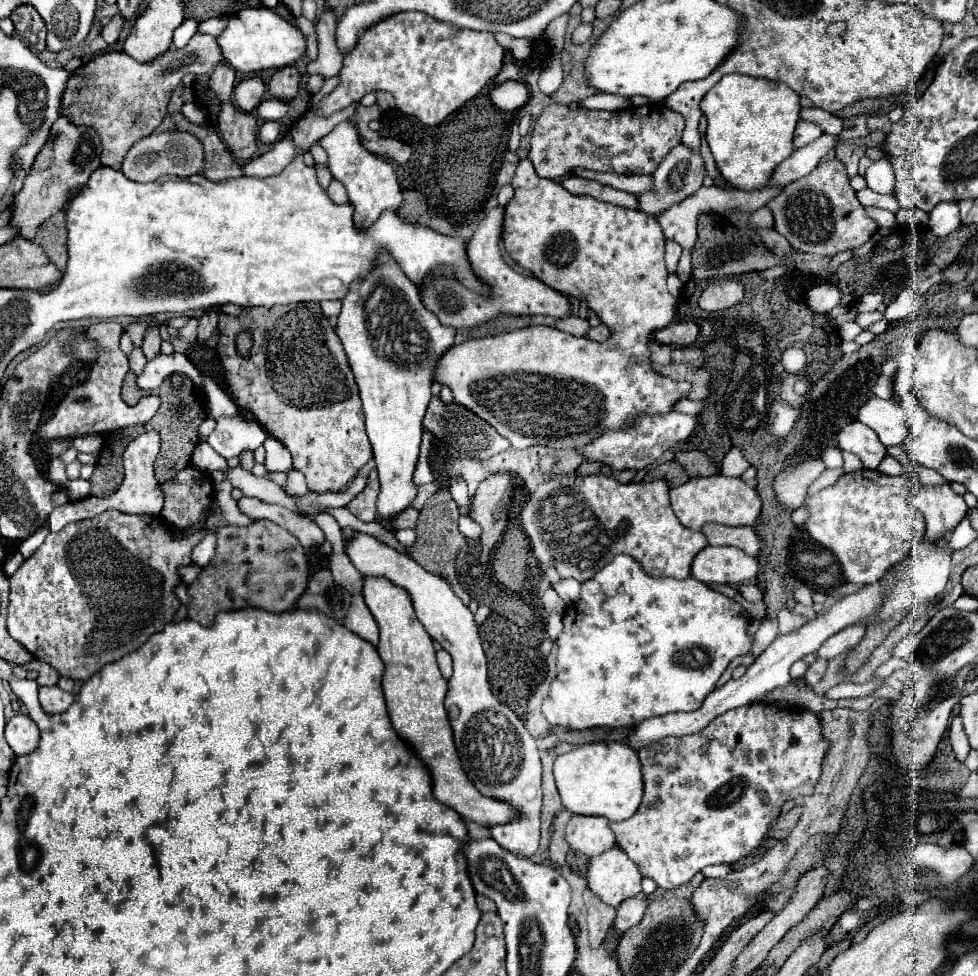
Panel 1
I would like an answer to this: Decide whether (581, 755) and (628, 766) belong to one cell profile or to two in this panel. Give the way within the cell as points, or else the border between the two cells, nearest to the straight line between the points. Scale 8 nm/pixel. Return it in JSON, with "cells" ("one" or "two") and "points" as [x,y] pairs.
{"cells":"one","points":[[627,767]]}

